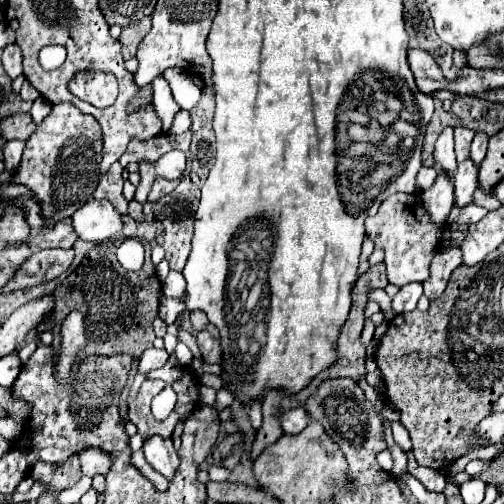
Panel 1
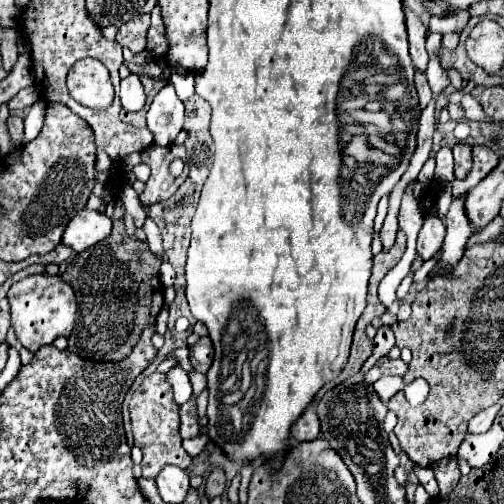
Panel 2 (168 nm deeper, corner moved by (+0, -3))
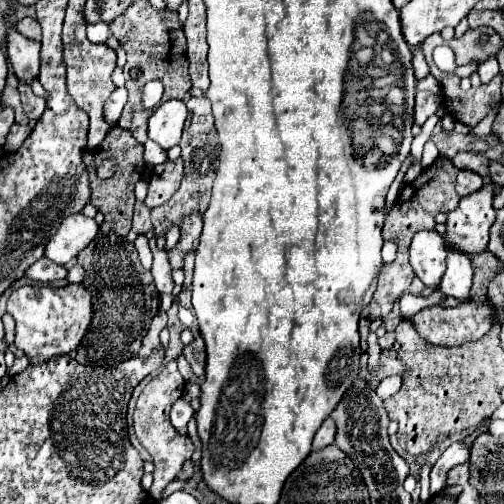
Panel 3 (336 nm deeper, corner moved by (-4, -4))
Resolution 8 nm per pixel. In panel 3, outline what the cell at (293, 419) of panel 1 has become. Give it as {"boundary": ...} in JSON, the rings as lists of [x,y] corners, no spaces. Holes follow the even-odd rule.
{"boundary":[[[328,417],[328,419],[322,423],[322,427],[318,429],[318,433],[314,435],[312,449],[316,449],[316,451],[318,451],[318,449],[324,449],[324,447],[332,445],[334,439],[336,439],[336,423],[334,423],[332,417]]]}

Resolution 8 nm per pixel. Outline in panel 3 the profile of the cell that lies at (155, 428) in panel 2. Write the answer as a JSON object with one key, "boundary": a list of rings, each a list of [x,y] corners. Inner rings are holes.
{"boundary":[[[170,361],[142,391],[138,403],[136,403],[136,411],[134,411],[134,431],[138,441],[146,447],[146,451],[152,455],[154,461],[154,483],[150,489],[150,495],[154,499],[160,499],[162,489],[180,473],[182,463],[186,459],[190,459],[190,455],[194,453],[194,445],[190,441],[190,437],[180,437],[172,425],[170,425],[170,407],[176,399],[182,397],[184,391],[184,379],[178,373],[176,361]]]}

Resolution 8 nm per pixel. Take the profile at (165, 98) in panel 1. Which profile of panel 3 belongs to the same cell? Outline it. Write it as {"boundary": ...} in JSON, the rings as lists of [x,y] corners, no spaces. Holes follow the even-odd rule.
{"boundary":[[[170,99],[162,103],[148,121],[148,139],[156,141],[162,149],[170,149],[178,145],[182,127],[186,119],[186,105],[178,99]]]}

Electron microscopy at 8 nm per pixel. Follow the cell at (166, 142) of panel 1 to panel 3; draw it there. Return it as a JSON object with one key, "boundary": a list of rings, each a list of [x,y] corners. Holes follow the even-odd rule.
{"boundary":[[[182,159],[166,161],[166,163],[154,167],[144,205],[146,207],[158,207],[158,205],[166,203],[176,193],[176,189],[180,187],[182,175],[184,175]]]}

